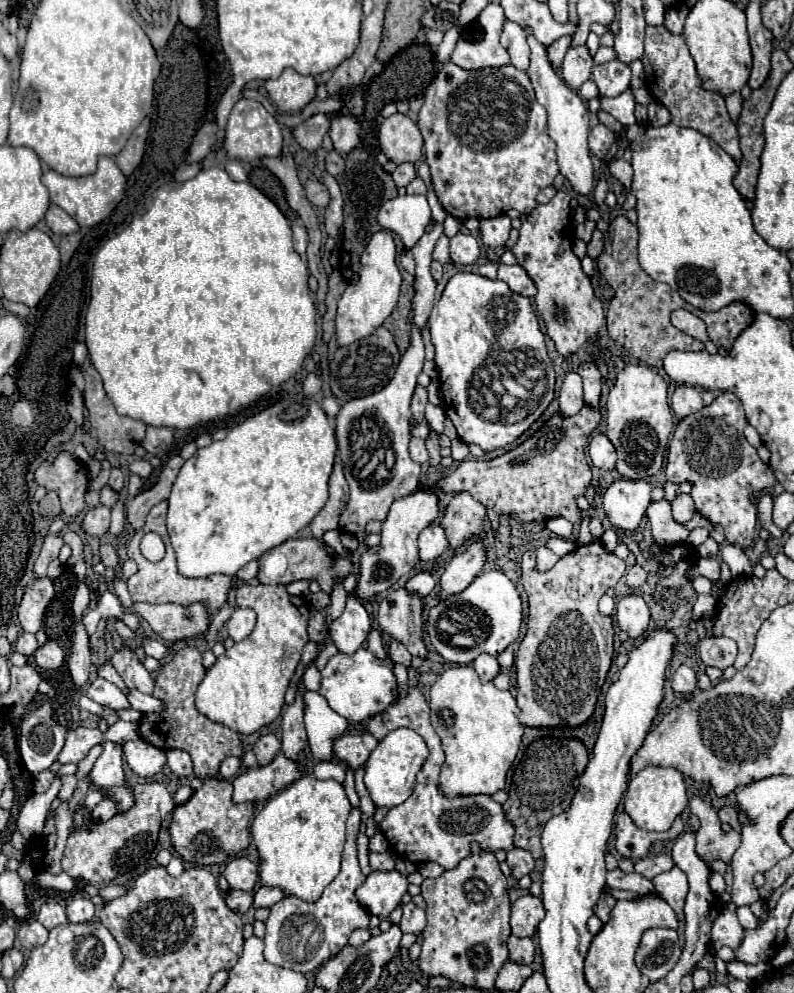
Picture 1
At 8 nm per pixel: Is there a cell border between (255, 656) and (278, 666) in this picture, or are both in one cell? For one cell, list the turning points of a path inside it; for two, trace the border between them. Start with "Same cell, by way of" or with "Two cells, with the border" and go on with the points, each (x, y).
Same cell, by way of (267, 656)

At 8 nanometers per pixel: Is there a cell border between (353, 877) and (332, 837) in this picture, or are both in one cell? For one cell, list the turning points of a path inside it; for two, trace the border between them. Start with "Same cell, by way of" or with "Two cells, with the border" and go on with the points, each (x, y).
Two cells, with the border (287, 895), (299, 897), (304, 901), (317, 901), (322, 896), (324, 889), (338, 876), (346, 840), (346, 823), (353, 809)

